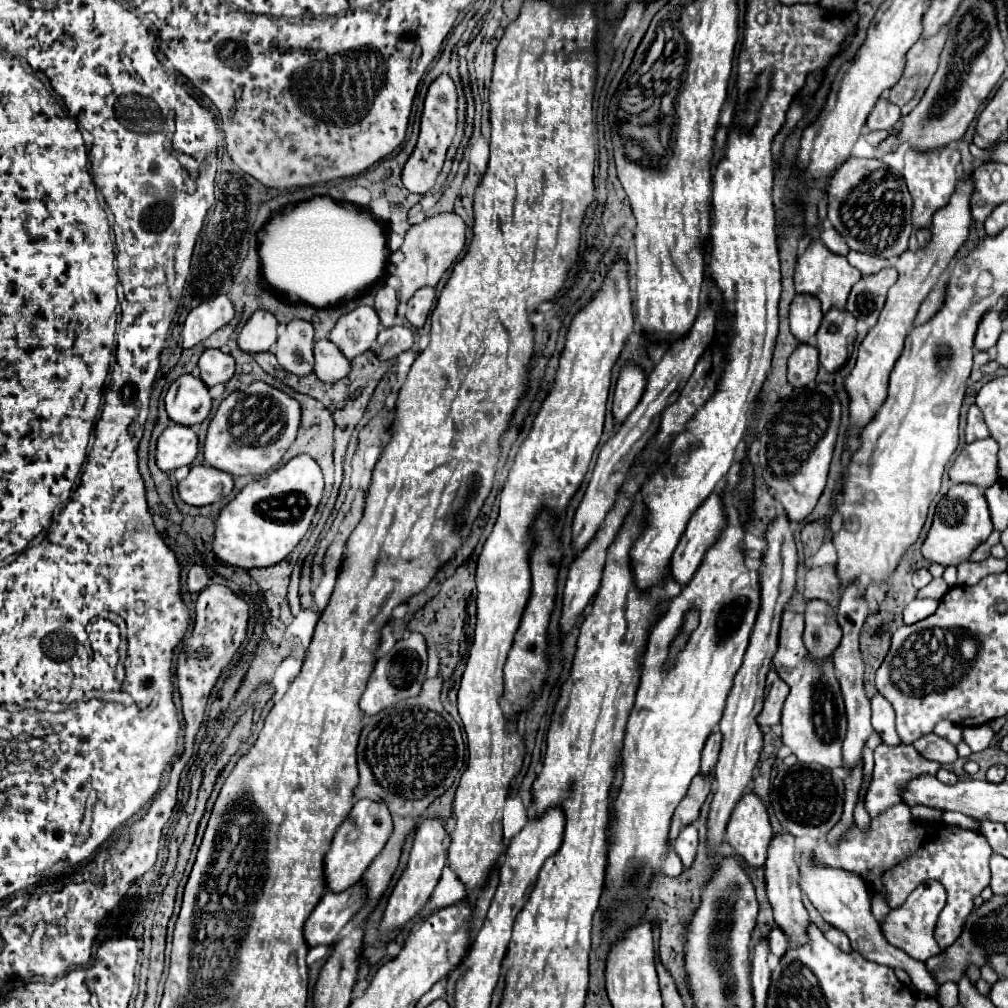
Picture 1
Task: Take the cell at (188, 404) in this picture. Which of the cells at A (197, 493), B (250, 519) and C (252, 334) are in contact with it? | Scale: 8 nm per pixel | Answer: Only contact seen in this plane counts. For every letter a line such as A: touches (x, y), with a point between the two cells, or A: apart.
A: apart
B: apart
C: apart

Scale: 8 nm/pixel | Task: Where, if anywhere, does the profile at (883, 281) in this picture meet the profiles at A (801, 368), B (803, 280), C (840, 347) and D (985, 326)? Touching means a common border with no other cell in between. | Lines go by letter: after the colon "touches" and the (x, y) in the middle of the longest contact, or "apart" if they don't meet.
A: apart
B: touches (850, 290)
C: touches (851, 314)
D: apart

